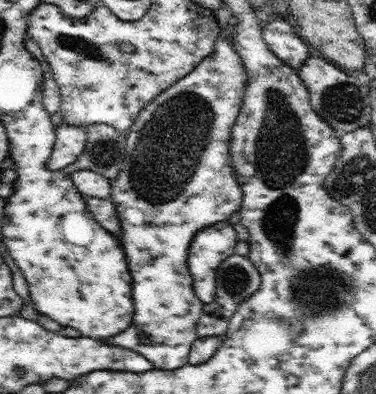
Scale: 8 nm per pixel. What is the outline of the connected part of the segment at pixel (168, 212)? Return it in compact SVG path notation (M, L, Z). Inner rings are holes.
M220 31L214 42L214 51L194 71L148 103L126 135L124 161L115 183L111 185L111 197L122 227L119 239L133 279L132 301L136 311L132 327L120 335L106 338L104 343L136 351L156 369L178 369L186 365L192 344L199 338L197 326L205 303L194 293L192 274L188 270L189 248L195 233L214 223L227 221L242 206L242 187L230 164L230 139L242 107L246 79L244 62L230 42L230 35Z

